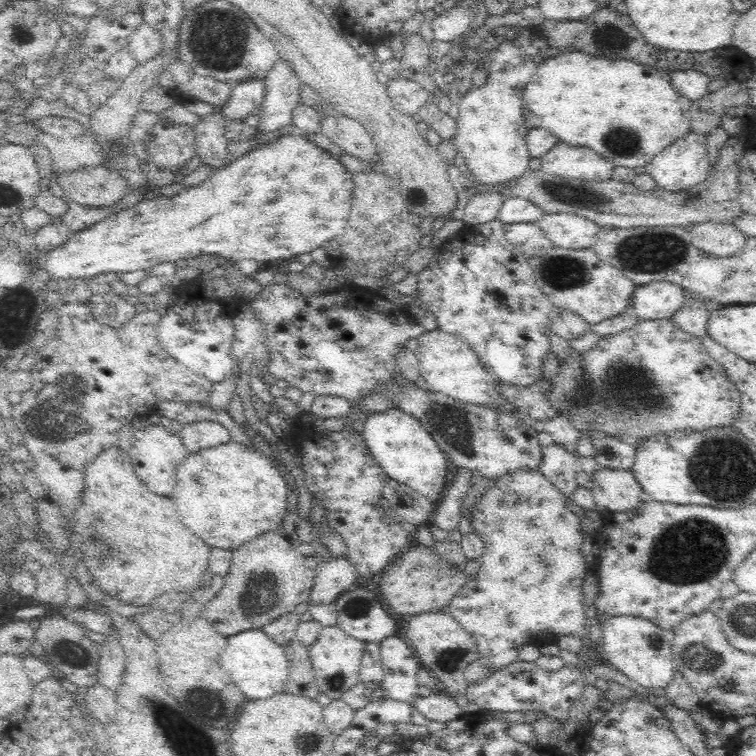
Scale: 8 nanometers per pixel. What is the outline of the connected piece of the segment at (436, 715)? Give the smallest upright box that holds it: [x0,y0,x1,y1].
[414,687,465,723]

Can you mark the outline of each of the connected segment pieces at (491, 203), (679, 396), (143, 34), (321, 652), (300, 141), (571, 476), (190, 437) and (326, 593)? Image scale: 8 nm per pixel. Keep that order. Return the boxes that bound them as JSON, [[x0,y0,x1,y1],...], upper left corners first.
[[462,190,505,226],[562,319,741,448],[126,22,160,64],[308,624,365,701],[20,134,352,279],[539,443,579,500],[178,421,231,454],[309,556,360,606]]

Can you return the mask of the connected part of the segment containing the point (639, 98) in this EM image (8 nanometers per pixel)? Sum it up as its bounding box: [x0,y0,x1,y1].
[523,52,692,169]

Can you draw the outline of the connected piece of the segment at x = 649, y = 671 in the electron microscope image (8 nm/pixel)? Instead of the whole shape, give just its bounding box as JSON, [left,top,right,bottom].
[601,615,675,688]

